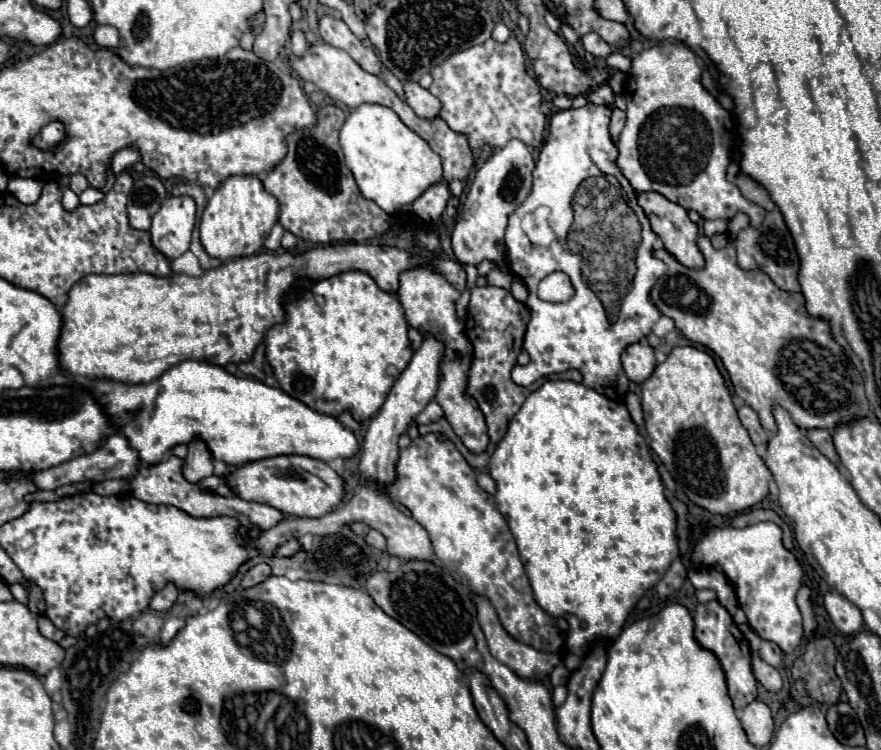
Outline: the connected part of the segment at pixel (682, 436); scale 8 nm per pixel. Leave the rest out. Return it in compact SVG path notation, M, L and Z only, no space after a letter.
M672 349L668 359L656 365L652 377L642 383L642 409L652 451L692 503L714 515L736 515L768 495L772 475L742 427L724 379L706 351Z

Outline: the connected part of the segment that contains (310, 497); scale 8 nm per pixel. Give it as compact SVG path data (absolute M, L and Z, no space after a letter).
M294 455L260 459L260 461L240 465L226 475L230 475L230 483L234 483L234 493L240 499L266 503L266 505L282 511L284 515L324 517L342 501L344 483L336 475L336 471L328 467L328 485L326 485L322 479L318 479L316 475L302 469L302 459L304 457L294 457Z

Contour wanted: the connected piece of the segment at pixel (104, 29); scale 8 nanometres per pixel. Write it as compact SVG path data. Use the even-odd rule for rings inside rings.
M102 25L94 29L94 41L100 47L116 47L118 45L118 31L110 25Z

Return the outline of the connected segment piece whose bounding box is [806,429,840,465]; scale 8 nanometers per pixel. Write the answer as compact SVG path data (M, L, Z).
M810 429L810 431L806 431L806 437L808 437L808 439L812 441L812 445L814 445L820 453L824 453L832 463L840 465L838 455L836 455L834 445L832 445L832 435L830 435L828 429Z

